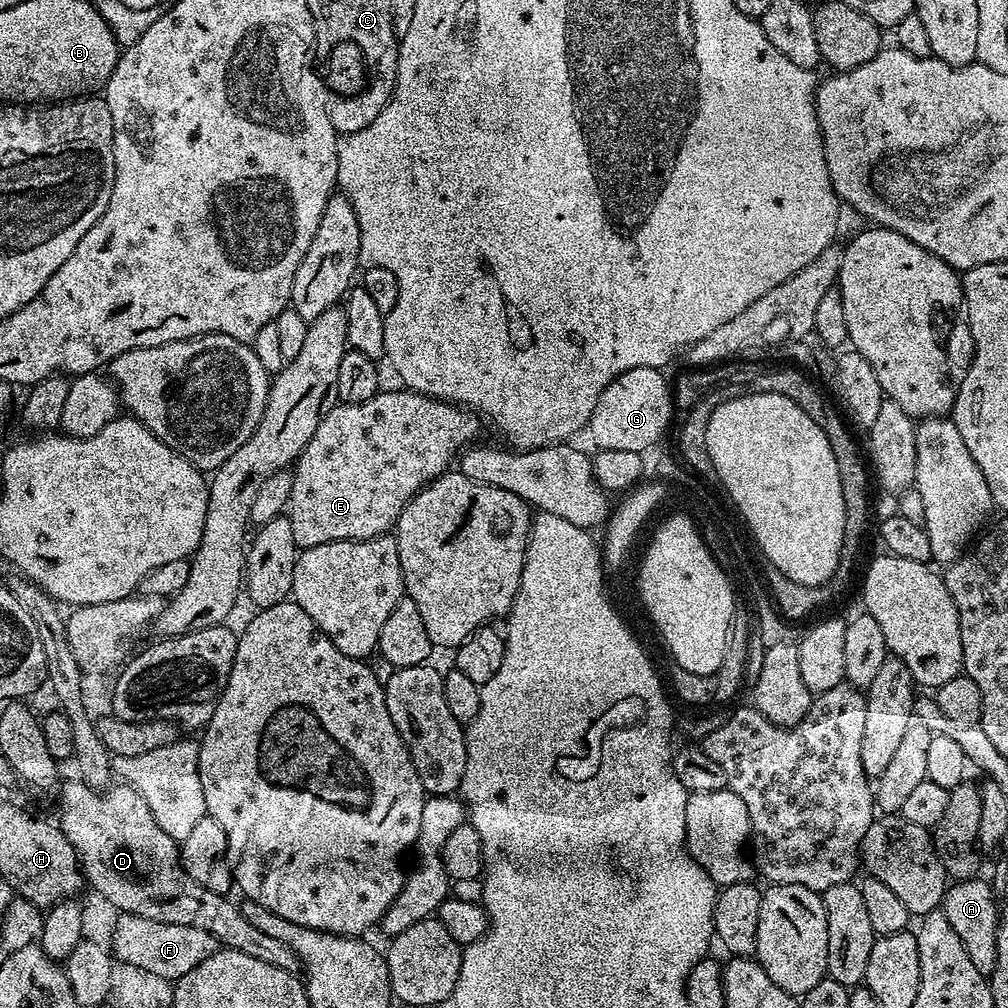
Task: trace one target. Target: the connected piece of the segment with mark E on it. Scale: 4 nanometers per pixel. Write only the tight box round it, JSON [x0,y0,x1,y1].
[290,390,482,550]

